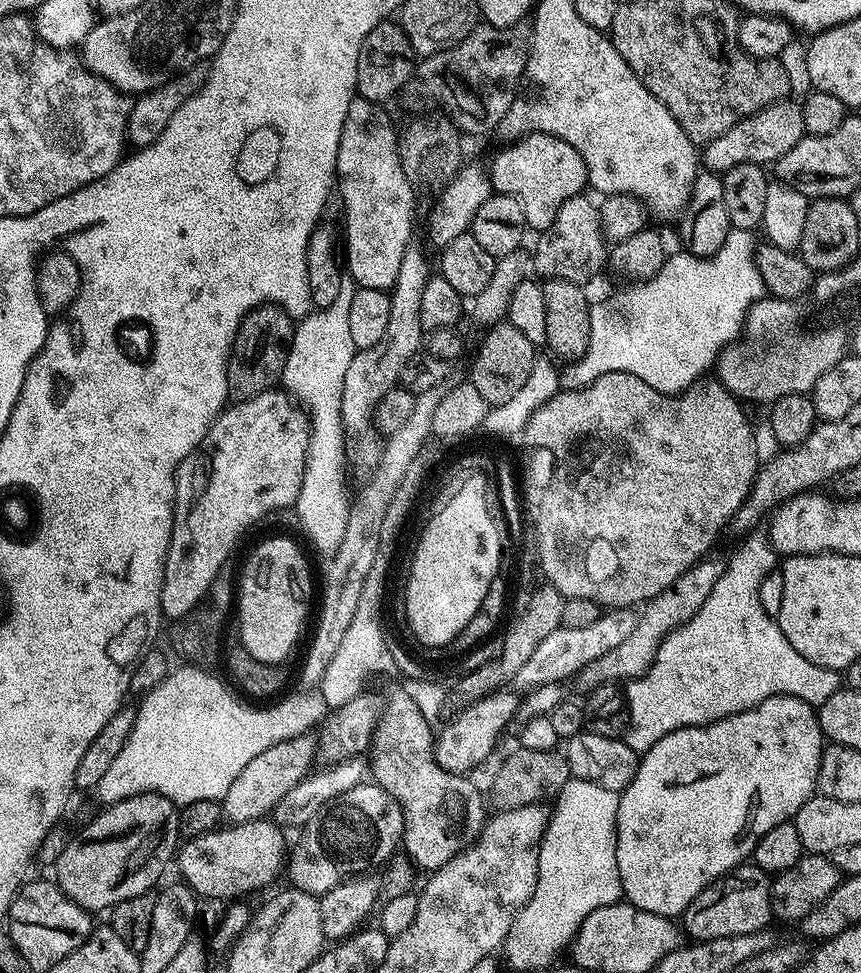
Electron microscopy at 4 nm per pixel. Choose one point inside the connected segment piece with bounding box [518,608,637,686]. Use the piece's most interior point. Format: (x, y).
(563, 653)

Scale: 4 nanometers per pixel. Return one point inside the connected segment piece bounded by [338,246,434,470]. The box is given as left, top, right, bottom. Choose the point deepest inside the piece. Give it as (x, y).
(374, 370)

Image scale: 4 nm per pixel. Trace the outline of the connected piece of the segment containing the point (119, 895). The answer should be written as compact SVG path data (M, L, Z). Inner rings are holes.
M156 792L131 796L100 811L104 812L98 813L61 850L54 875L55 884L92 914L153 891L161 883L160 875L168 863L173 863L182 840L178 805Z

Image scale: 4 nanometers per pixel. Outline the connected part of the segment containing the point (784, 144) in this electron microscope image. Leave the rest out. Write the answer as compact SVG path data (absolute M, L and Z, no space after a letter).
M781 102L766 106L762 110L758 110L758 114L742 118L742 122L730 126L730 130L726 130L726 134L718 134L718 138L703 145L703 167L709 172L722 174L739 164L775 165L776 161L782 158L782 154L786 154L786 150L796 146L806 134L802 126L800 104L788 103Z

